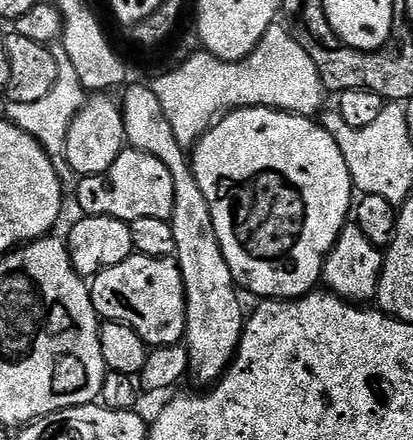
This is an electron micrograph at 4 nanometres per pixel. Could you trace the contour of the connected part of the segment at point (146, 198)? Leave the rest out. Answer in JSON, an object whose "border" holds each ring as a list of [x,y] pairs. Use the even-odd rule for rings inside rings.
{"border":[[[125,148],[106,172],[83,175],[77,182],[80,182],[76,186],[79,213],[89,218],[110,216],[129,224],[145,216],[169,220],[176,207],[174,176],[170,176],[170,168],[166,168],[158,156],[150,156],[141,150]]]}

